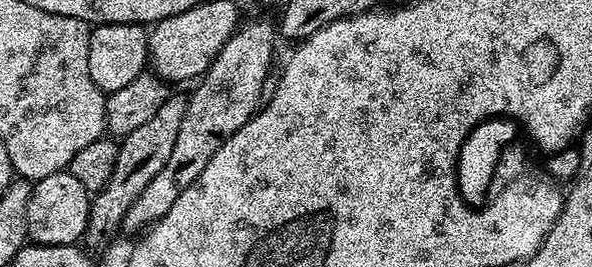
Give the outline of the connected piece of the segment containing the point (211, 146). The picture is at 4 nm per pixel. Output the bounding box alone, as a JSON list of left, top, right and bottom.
[123,19,277,233]

